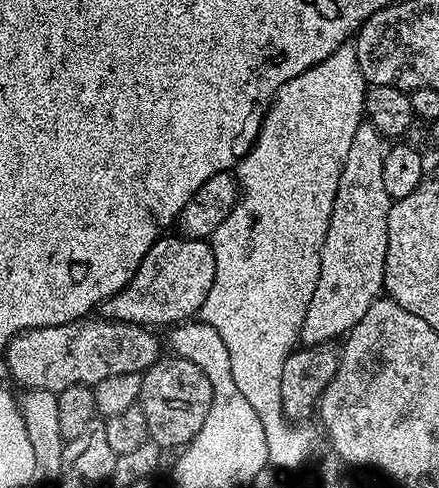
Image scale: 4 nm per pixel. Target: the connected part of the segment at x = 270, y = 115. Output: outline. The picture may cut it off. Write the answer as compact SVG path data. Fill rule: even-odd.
M353 44L341 46L331 56L327 56L327 60L307 68L299 76L284 82L277 90L273 103L269 105L269 111L266 112L263 124L259 128L257 141L253 143L251 149L240 155L235 167L235 177L239 187L237 202L231 208L228 216L221 219L220 224L215 227L211 235L211 245L215 256L215 284L211 284L211 292L207 292L207 300L203 300L199 318L205 325L215 328L215 332L219 332L223 344L227 344L227 352L231 352L231 372L235 375L235 385L239 387L239 392L243 392L243 397L251 403L251 409L255 411L255 416L259 416L259 424L263 424L263 436L267 436L269 466L282 472L299 469L312 456L313 449L317 446L317 438L308 430L310 428L308 425L292 422L285 417L283 398L279 393L279 380L283 380L283 364L287 360L287 356L292 354L298 345L303 328L303 316L307 316L307 304L311 304L311 296L315 296L315 284L319 284L321 249L323 248L323 240L327 236L327 228L339 188L341 163L347 160L351 148L351 136L355 136L355 128L363 121L366 89L367 83L357 59L357 48Z

